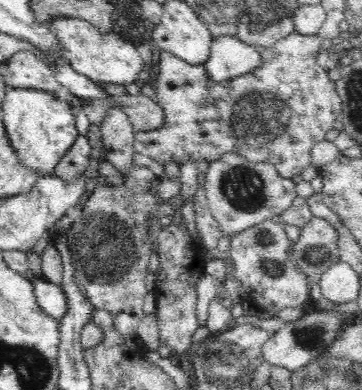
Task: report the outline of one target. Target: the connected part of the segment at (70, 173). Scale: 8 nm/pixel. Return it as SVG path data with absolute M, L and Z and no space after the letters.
M79 134L61 161L55 166L53 173L67 182L83 177L83 172L89 168L91 145L87 135Z

